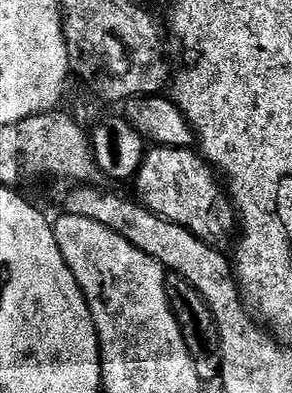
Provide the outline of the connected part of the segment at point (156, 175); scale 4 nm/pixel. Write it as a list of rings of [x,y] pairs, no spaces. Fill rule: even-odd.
[[[155,146],[148,149],[137,175],[138,197],[154,214],[189,228],[201,240],[219,244],[234,226],[236,229],[237,214],[216,171],[192,150],[182,146]]]

